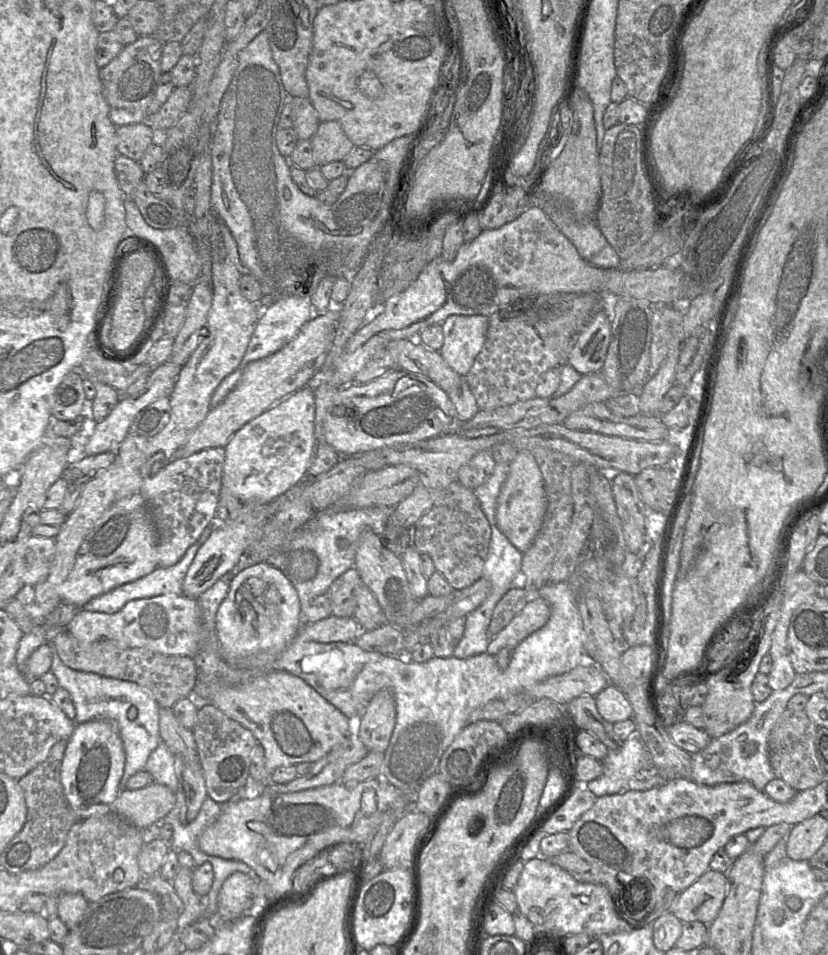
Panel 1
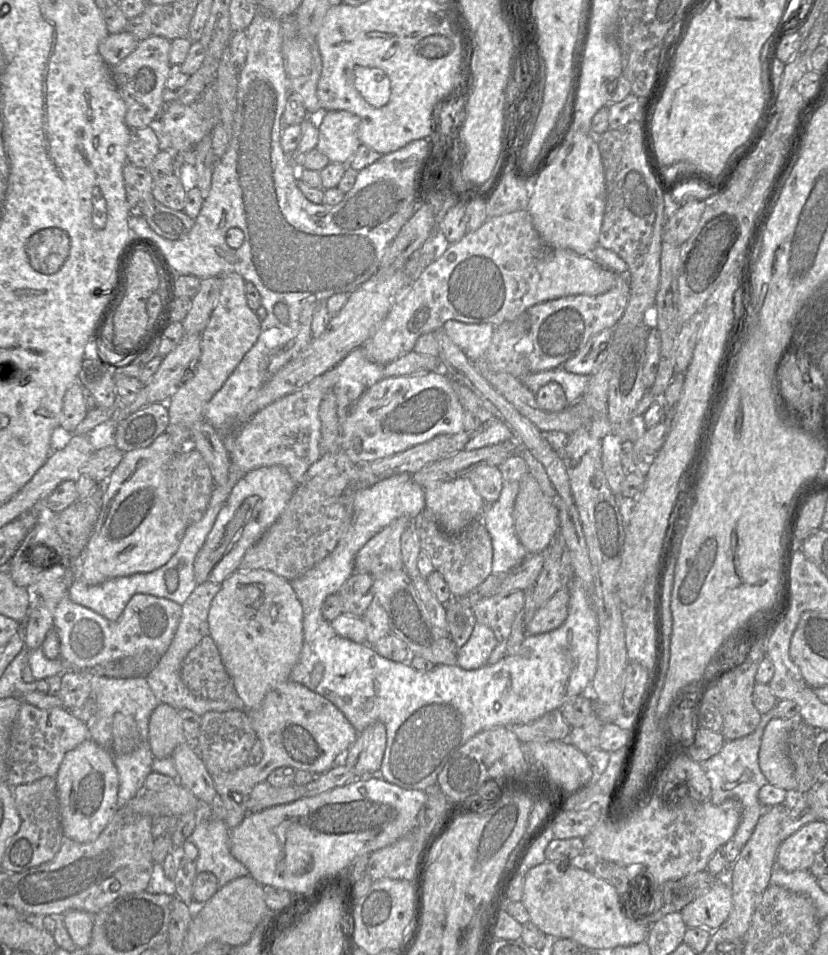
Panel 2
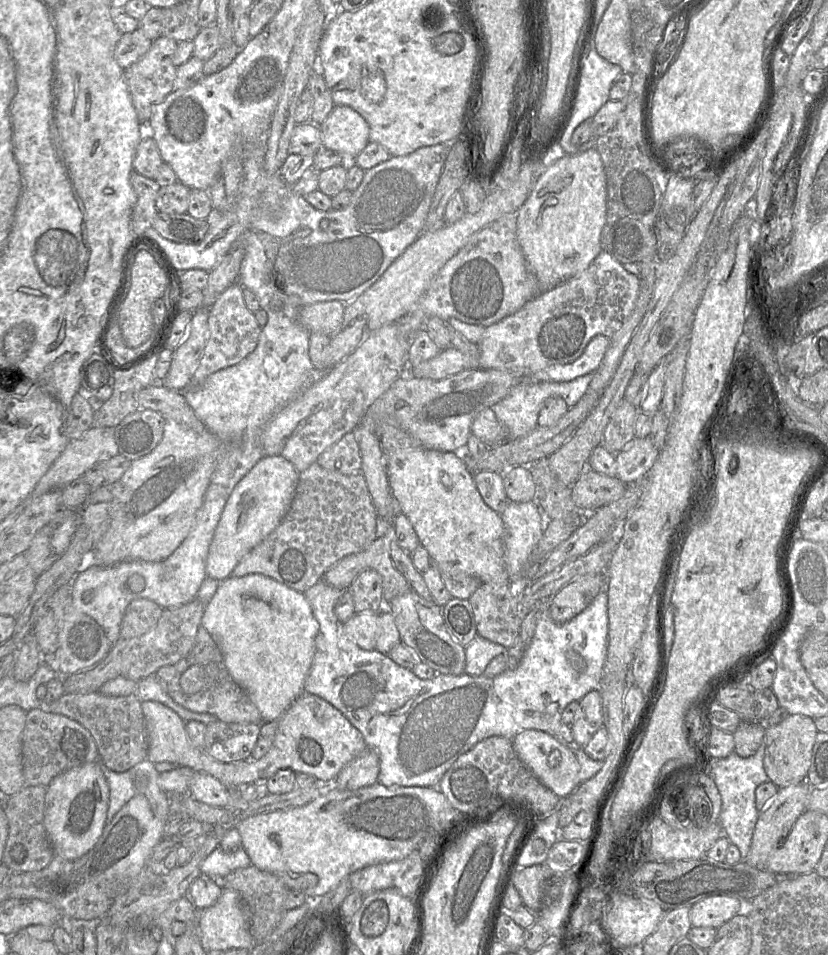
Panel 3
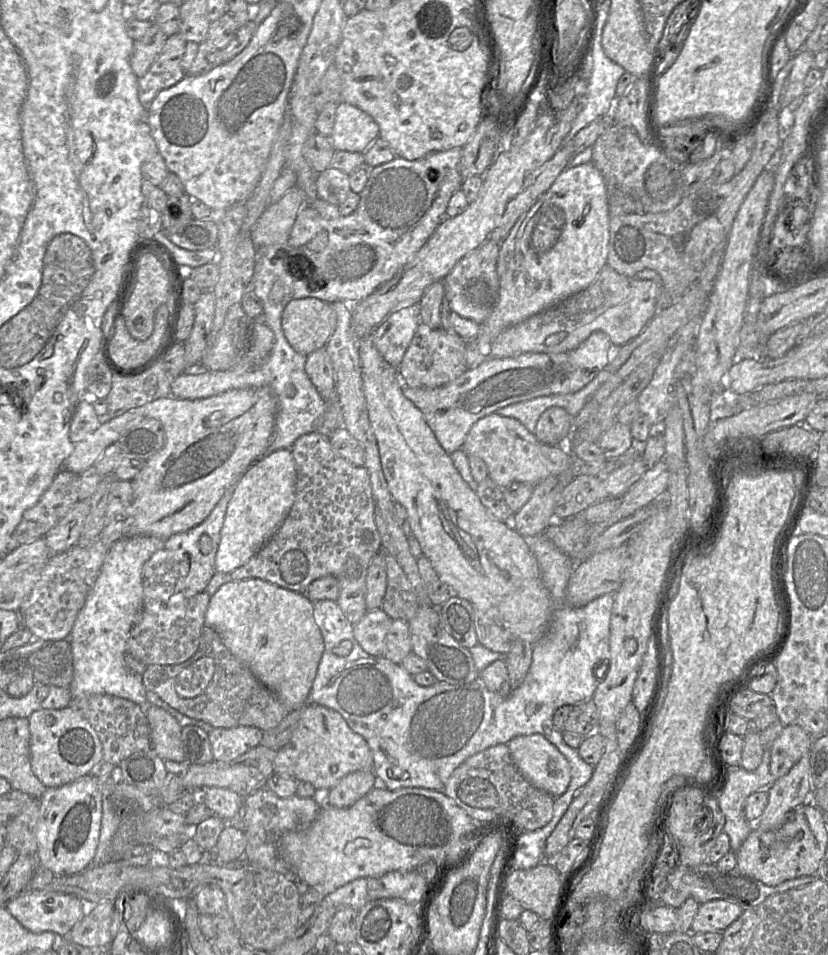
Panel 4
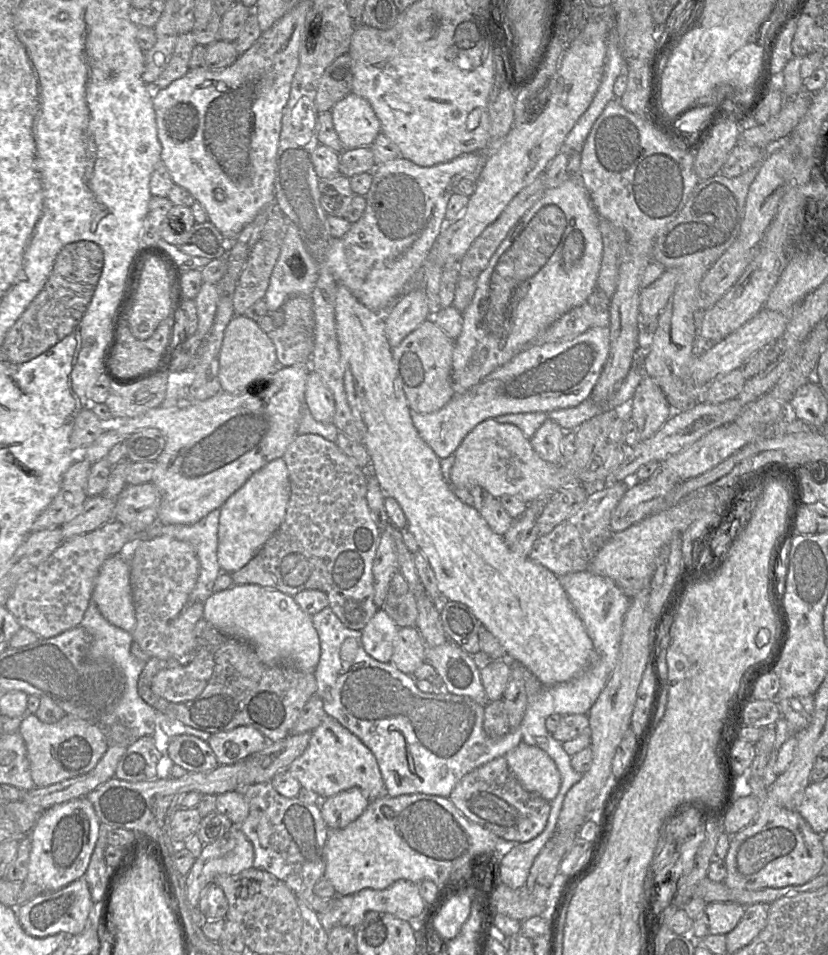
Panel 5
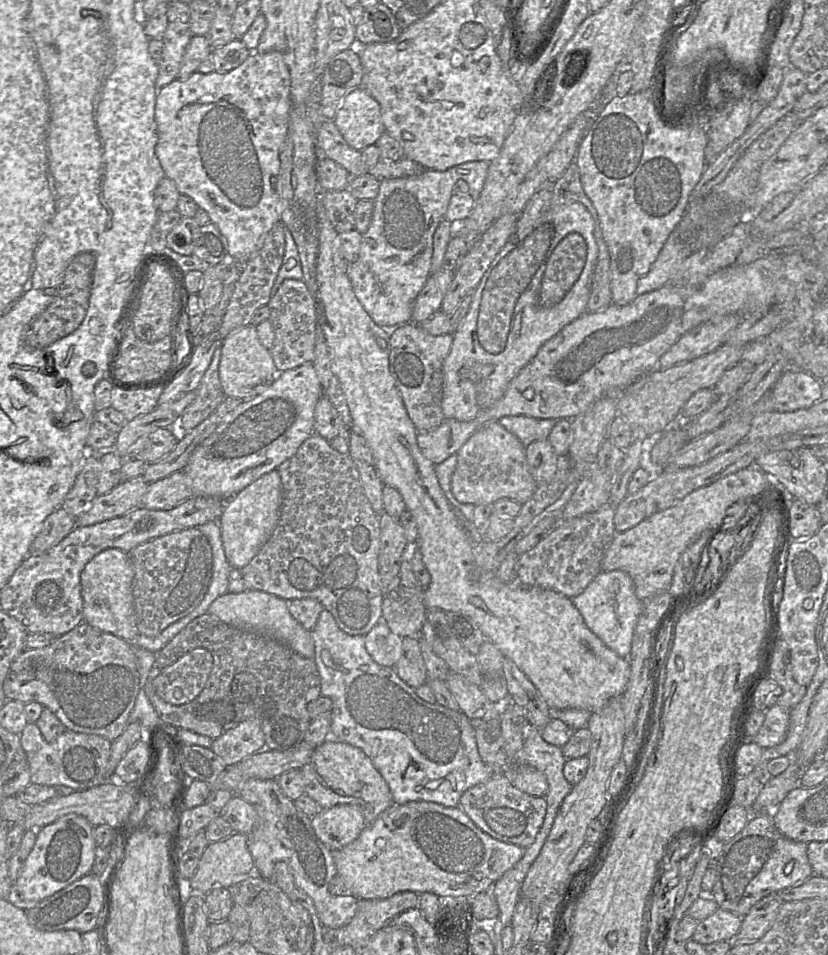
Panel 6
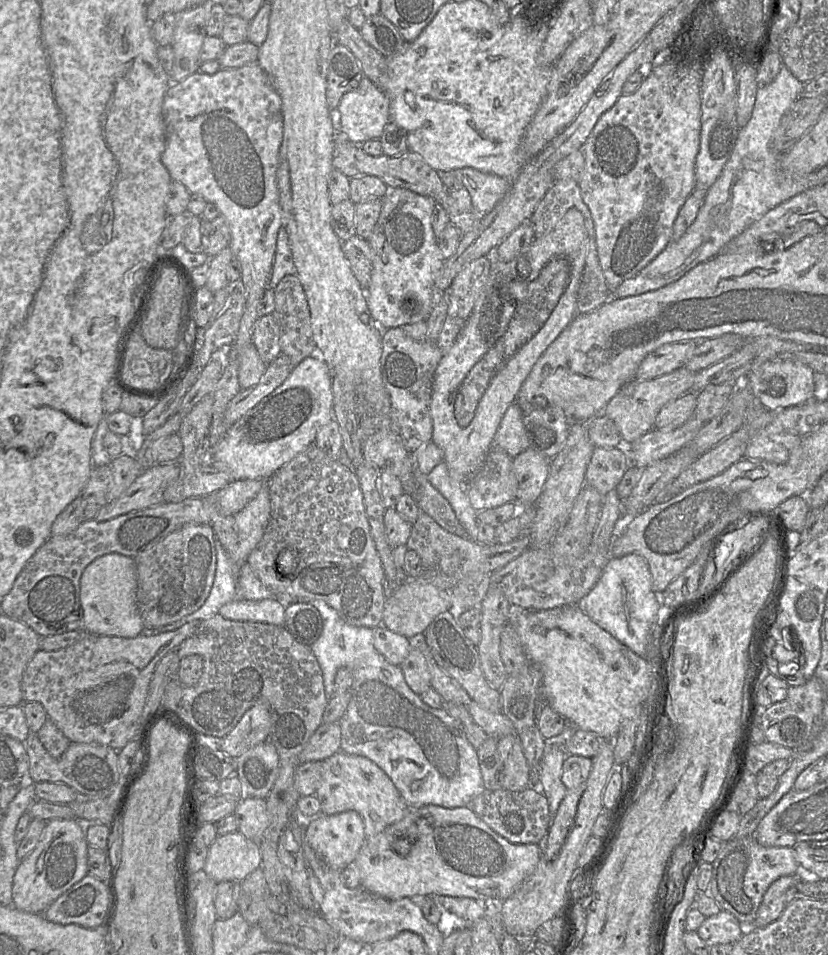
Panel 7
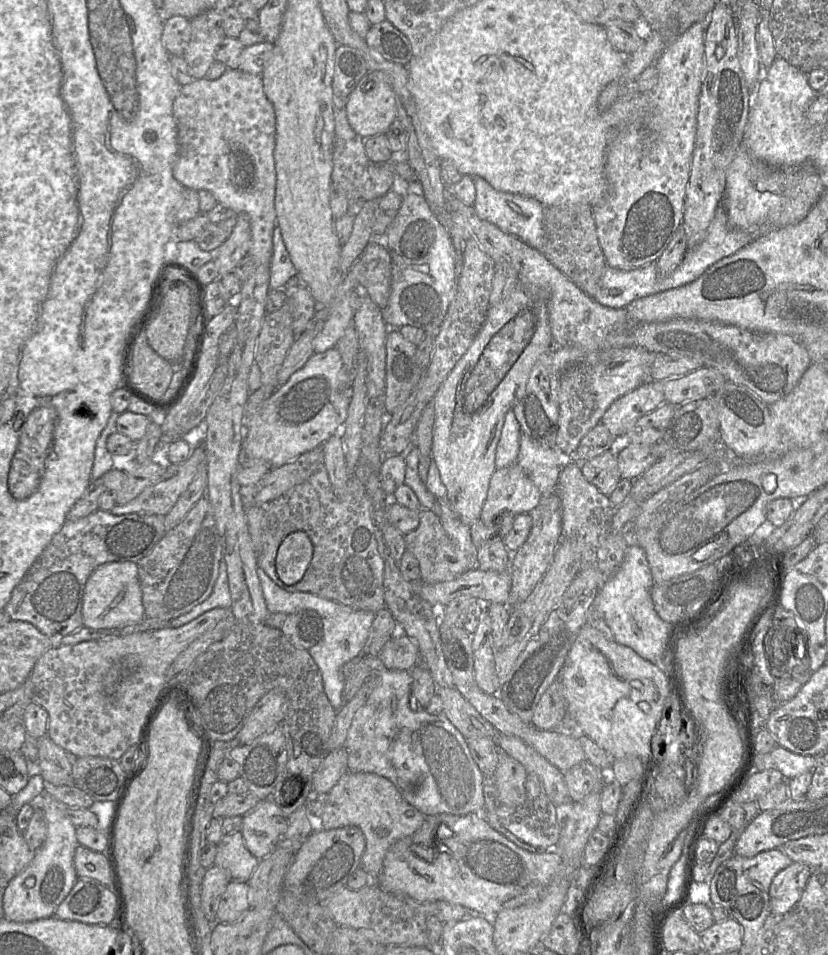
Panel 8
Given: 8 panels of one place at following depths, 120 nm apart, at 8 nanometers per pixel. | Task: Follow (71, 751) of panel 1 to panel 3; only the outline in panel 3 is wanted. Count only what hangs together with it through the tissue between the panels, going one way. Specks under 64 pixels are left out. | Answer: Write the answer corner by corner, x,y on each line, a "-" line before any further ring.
97,762
69,769
47,786
44,828
54,852
66,860
85,855
98,841
106,825
109,787

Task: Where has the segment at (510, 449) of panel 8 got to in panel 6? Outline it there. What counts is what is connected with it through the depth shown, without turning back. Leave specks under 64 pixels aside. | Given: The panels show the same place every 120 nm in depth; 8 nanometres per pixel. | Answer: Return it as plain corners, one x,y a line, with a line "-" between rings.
526,415
503,416
498,423
514,434
527,447
530,443
547,439
558,419
537,419

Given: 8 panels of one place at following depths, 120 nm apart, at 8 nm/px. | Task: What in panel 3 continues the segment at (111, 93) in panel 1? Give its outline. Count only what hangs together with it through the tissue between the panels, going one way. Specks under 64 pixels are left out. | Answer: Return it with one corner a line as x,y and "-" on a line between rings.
166,36
152,41
152,45
137,62
124,69
124,78
131,95
133,106
139,122
146,125
152,115
154,106
161,103
174,91
177,67
173,64
173,55
178,42

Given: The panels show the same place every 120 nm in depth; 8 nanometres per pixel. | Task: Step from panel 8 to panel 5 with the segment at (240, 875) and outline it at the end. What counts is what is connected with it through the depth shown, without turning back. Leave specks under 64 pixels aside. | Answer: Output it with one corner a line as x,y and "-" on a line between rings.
239,826
221,839
204,845
186,876
188,901
197,907
204,889
220,874
235,875
253,867
254,850

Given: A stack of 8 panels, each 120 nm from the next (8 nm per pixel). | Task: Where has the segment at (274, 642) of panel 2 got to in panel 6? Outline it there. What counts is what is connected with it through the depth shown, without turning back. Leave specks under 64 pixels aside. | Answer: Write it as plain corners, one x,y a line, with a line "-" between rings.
245,590
237,594
228,592
213,601
208,613
228,625
273,638
287,645
300,656
314,660
315,645
312,632
306,630
290,614
288,602
282,598
258,590

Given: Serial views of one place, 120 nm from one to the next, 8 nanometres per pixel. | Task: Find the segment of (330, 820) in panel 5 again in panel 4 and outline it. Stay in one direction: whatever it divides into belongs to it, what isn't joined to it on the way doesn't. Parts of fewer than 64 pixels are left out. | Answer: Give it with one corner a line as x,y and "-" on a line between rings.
355,771
343,777
328,795
328,804
336,808
347,808
366,795
375,783
373,771

